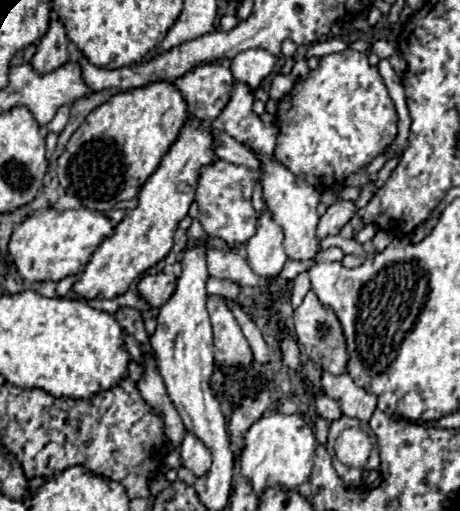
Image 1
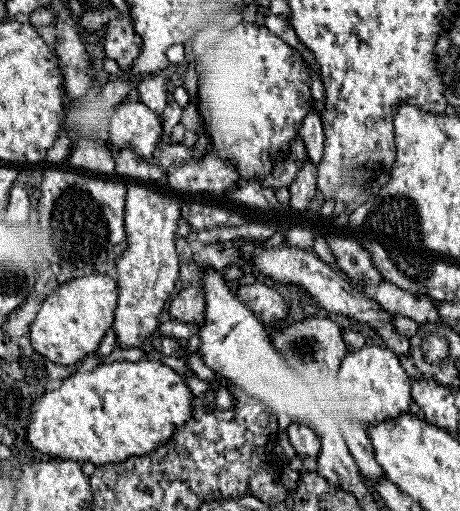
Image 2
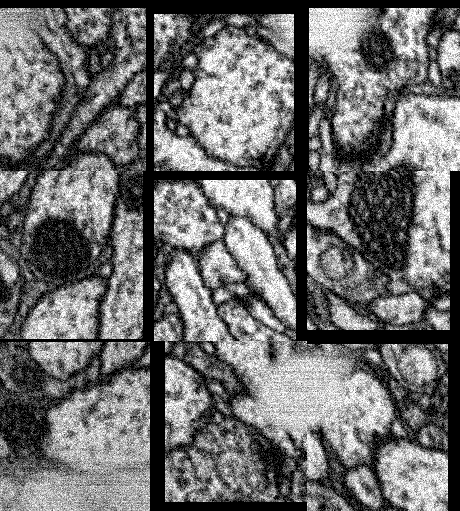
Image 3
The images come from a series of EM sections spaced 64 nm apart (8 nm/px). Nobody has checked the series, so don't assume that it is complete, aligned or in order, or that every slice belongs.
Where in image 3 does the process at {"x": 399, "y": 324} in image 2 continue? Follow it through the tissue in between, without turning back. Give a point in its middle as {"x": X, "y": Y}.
{"x": 346, "y": 318}

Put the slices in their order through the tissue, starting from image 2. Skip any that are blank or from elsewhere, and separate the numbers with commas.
2, 1, 3

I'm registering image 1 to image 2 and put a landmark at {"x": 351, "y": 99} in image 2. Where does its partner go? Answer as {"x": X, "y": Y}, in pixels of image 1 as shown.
{"x": 420, "y": 168}

